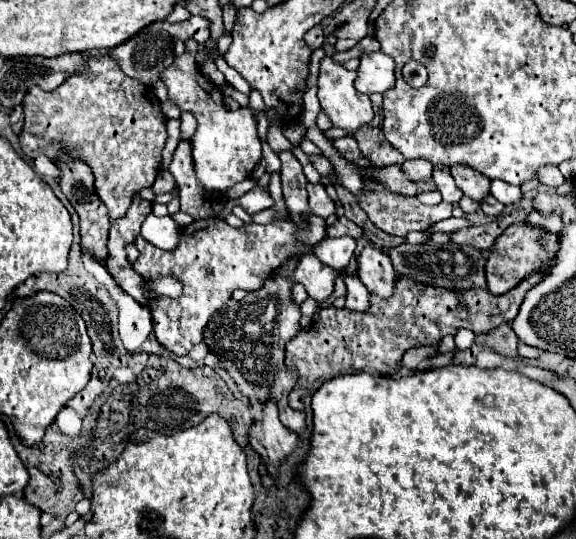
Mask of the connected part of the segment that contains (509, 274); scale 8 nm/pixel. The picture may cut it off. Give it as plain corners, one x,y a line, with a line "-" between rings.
520,222
520,224
512,224
504,230
502,236
496,238
496,244
490,250
490,258
486,262
486,282
488,282
488,290
492,294
504,294
508,290
512,290
520,280
524,280
524,276
530,276
532,272
538,270
548,270
558,254
558,246
560,244
560,236
558,234
548,234
544,232
544,228
532,228
532,224

